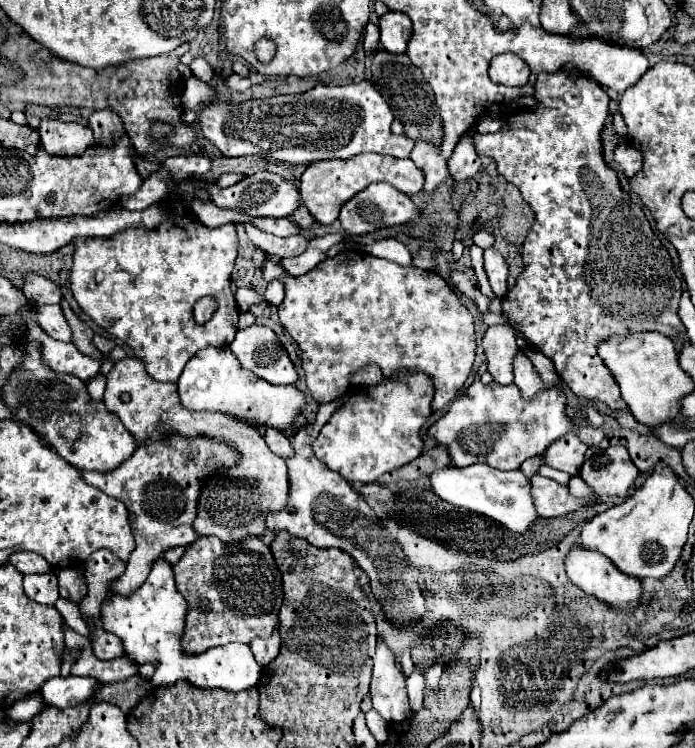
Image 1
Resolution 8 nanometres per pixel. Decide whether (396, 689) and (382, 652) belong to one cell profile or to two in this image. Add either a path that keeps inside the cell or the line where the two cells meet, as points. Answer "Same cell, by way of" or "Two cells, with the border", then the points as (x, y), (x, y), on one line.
Same cell, by way of (386, 671)

